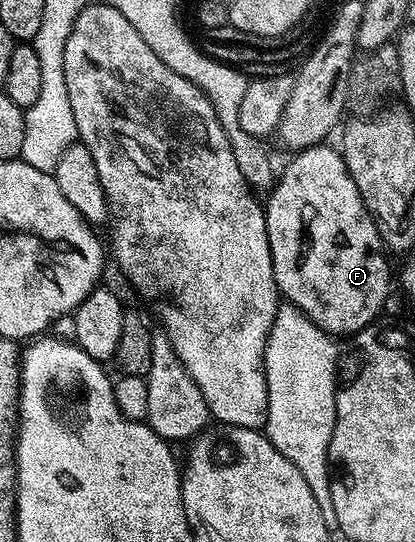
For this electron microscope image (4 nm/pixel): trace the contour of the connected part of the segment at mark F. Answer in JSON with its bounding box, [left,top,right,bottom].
[265,146,391,337]

